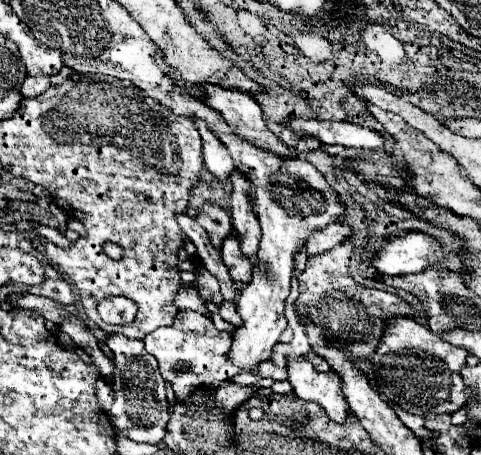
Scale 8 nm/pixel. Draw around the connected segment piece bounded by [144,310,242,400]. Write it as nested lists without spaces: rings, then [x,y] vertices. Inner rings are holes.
[[[182,310],[178,312],[172,326],[150,332],[144,338],[144,344],[146,350],[156,356],[160,364],[160,374],[172,384],[176,398],[184,400],[196,386],[218,386],[220,382],[242,372],[240,368],[236,368],[236,364],[228,360],[228,348],[232,340],[233,333],[216,330],[206,314]]]

